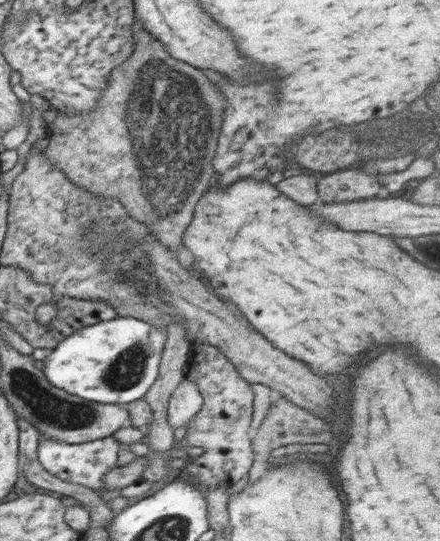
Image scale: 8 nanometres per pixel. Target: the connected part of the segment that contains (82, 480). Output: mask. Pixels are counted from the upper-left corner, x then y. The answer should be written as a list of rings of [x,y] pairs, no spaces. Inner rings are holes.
[[[41,436],[37,450],[37,461],[43,466],[43,469],[47,470],[53,476],[65,482],[81,484],[81,486],[99,492],[101,497],[108,501],[107,504],[111,511],[115,515],[119,515],[121,511],[129,507],[129,500],[125,496],[121,496],[119,491],[106,492],[101,479],[105,477],[105,474],[117,467],[118,452],[120,452],[121,448],[123,448],[122,445],[115,438],[112,438],[112,436],[77,445],[57,442],[55,439]]]

